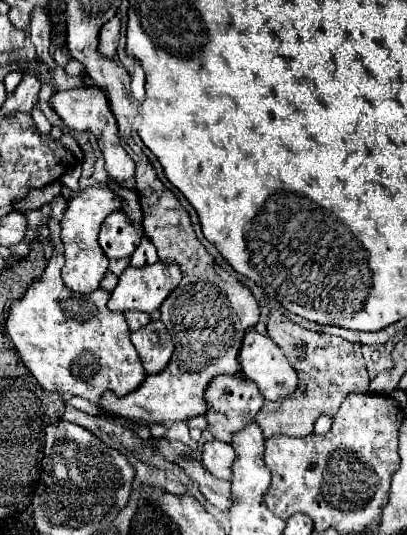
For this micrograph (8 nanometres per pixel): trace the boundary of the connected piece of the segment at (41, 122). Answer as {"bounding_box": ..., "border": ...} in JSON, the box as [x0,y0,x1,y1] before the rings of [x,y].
{"bounding_box":[32,107,52,135],"border":[[[36,107],[36,109],[32,109],[32,117],[34,117],[34,123],[36,123],[36,129],[38,129],[38,133],[40,135],[48,135],[50,133],[50,129],[52,129],[52,125],[48,123],[48,119],[40,113],[40,109]]]}

